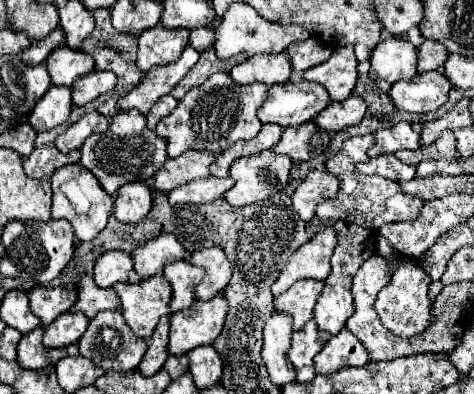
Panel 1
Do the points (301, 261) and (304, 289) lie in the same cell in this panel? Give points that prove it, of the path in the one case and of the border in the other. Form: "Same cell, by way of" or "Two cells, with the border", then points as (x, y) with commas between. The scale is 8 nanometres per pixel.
Two cells, with the border (275, 297), (289, 290), (290, 286), (298, 280), (314, 279), (323, 281)

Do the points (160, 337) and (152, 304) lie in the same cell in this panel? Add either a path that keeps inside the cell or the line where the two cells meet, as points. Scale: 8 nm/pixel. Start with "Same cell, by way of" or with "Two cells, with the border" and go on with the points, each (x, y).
Two cells, with the border (148, 340), (154, 333), (160, 318), (171, 314)

